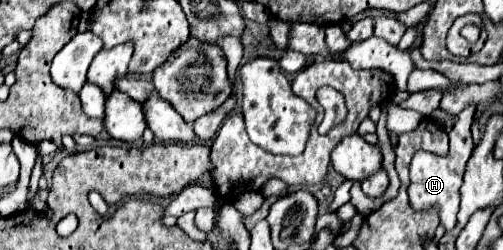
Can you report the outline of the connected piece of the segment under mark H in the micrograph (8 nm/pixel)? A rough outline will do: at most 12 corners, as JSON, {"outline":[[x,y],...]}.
{"outline":[[465,107],[449,131],[447,155],[417,151],[411,161],[409,203],[439,211],[455,229],[460,187],[473,151]]}

